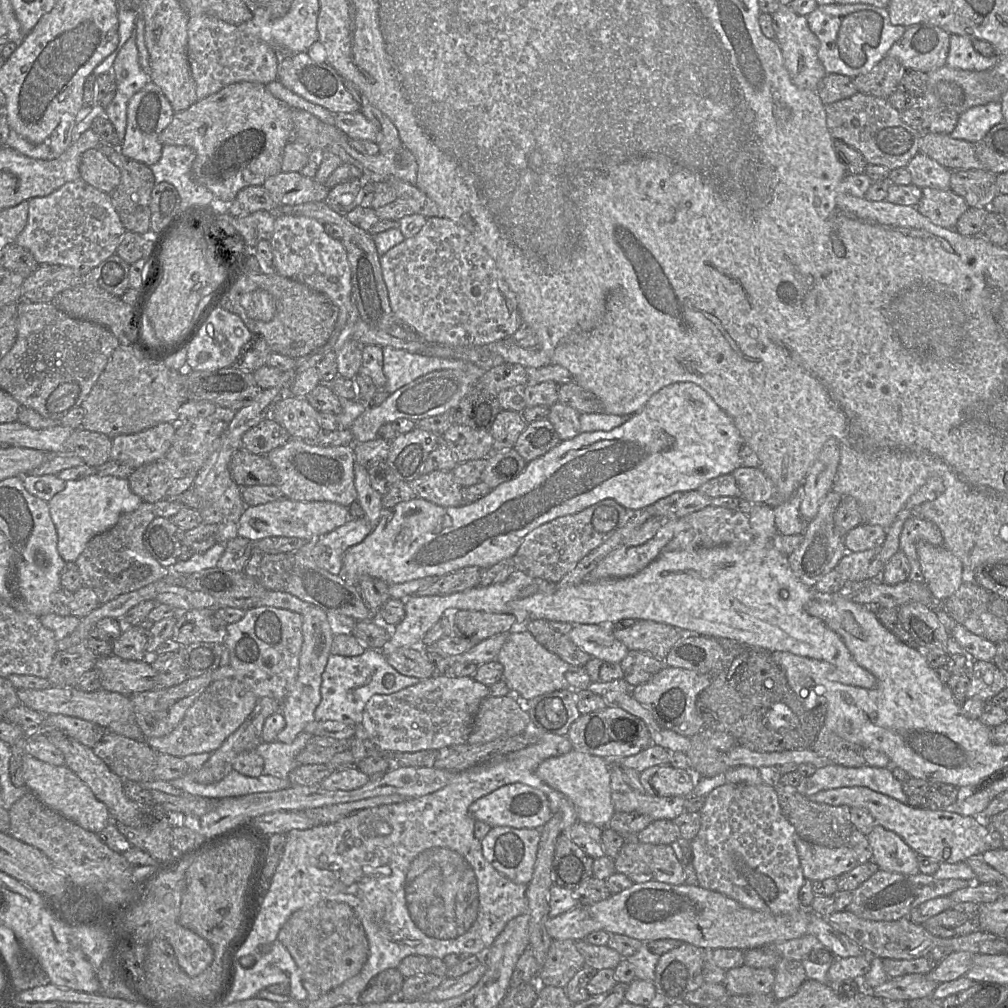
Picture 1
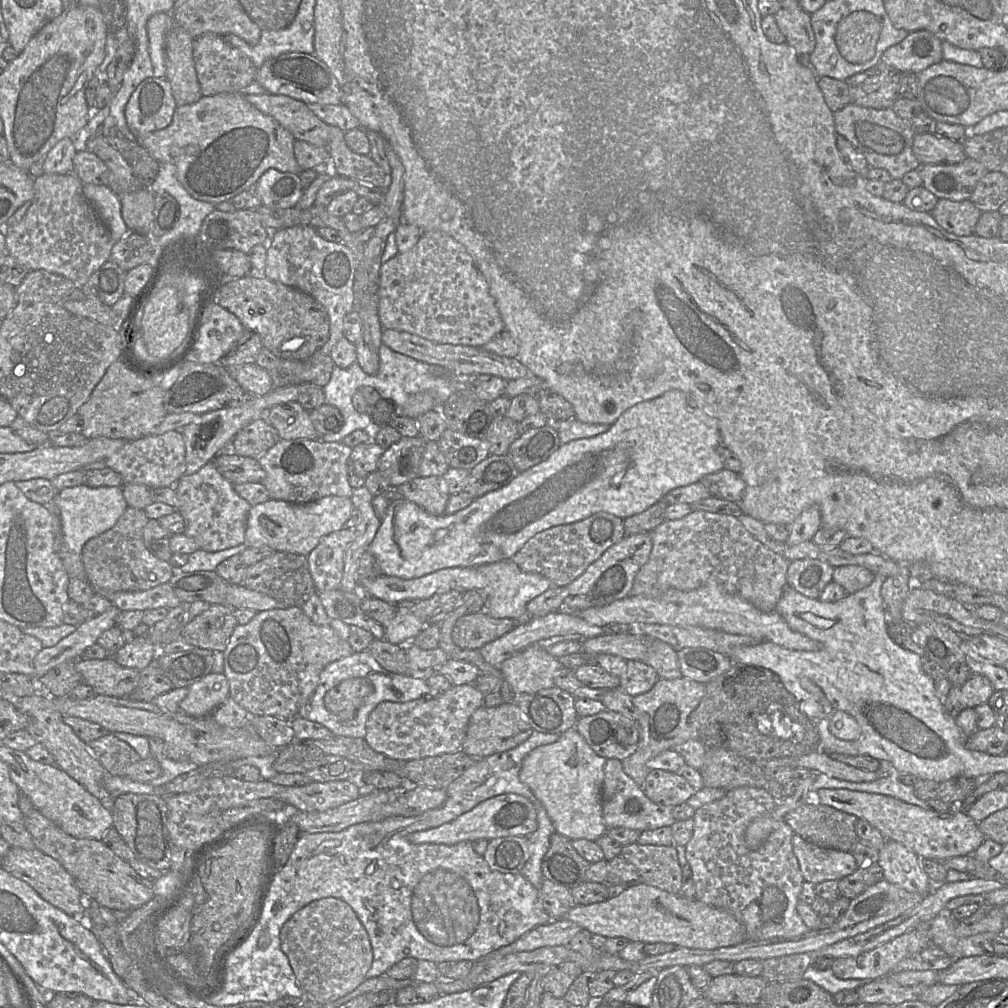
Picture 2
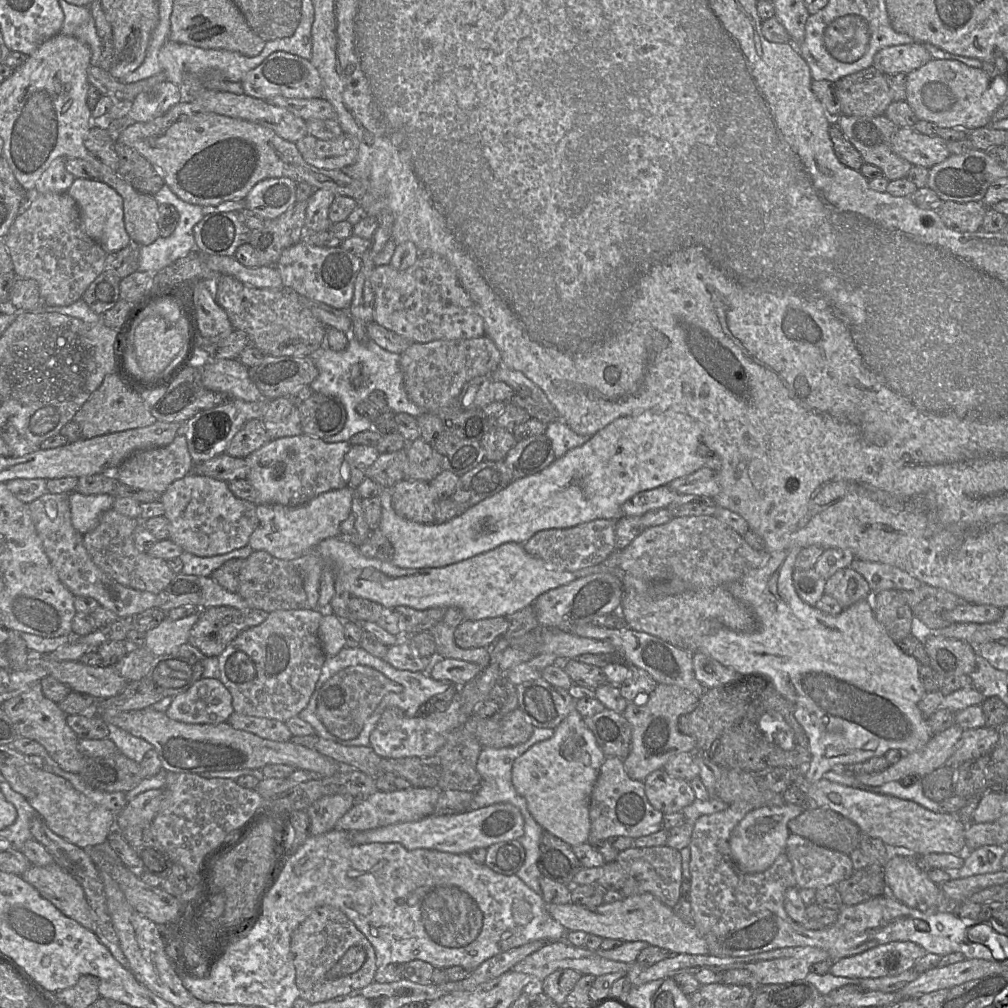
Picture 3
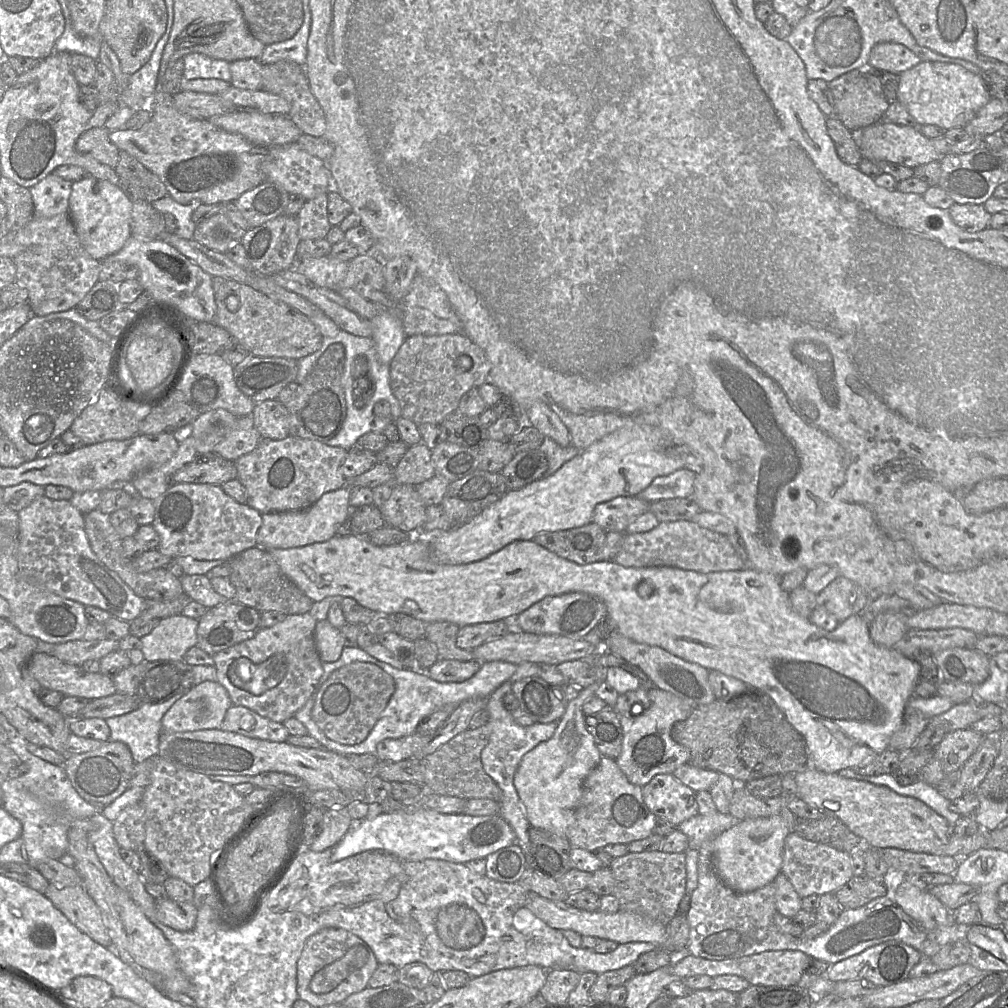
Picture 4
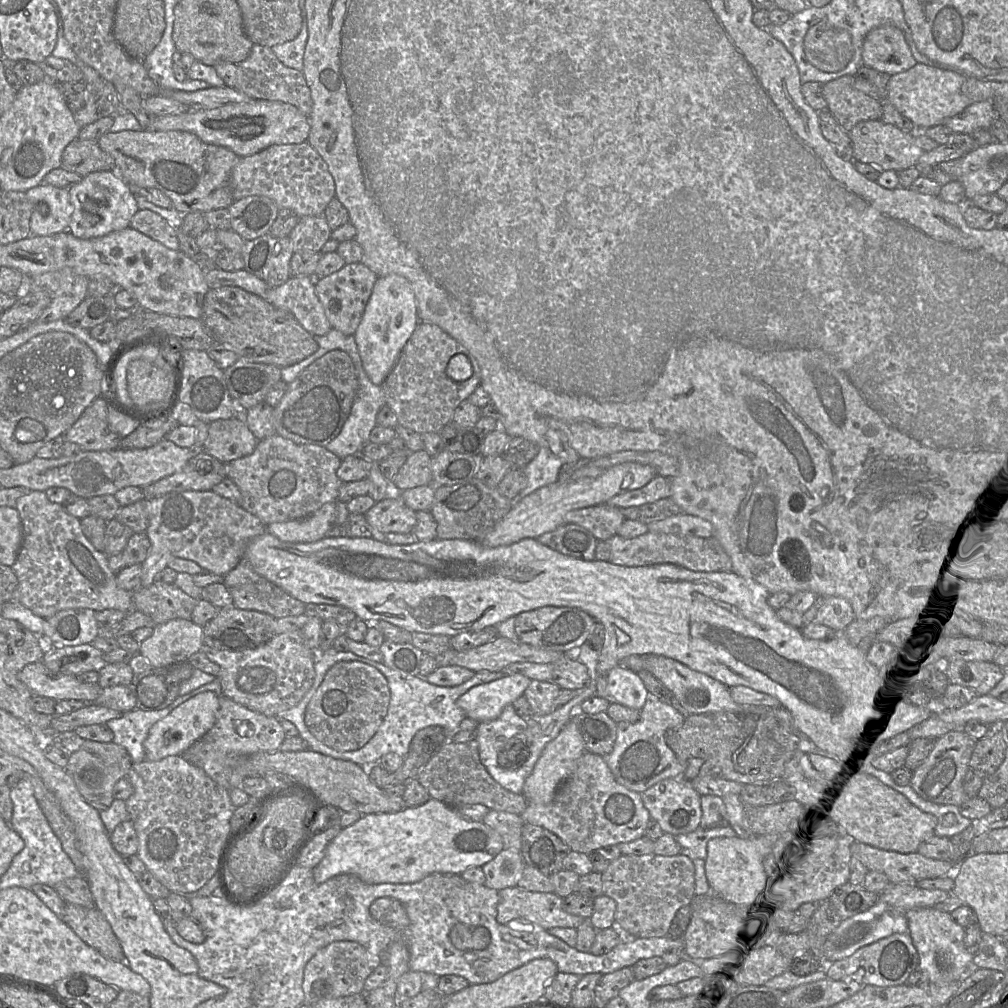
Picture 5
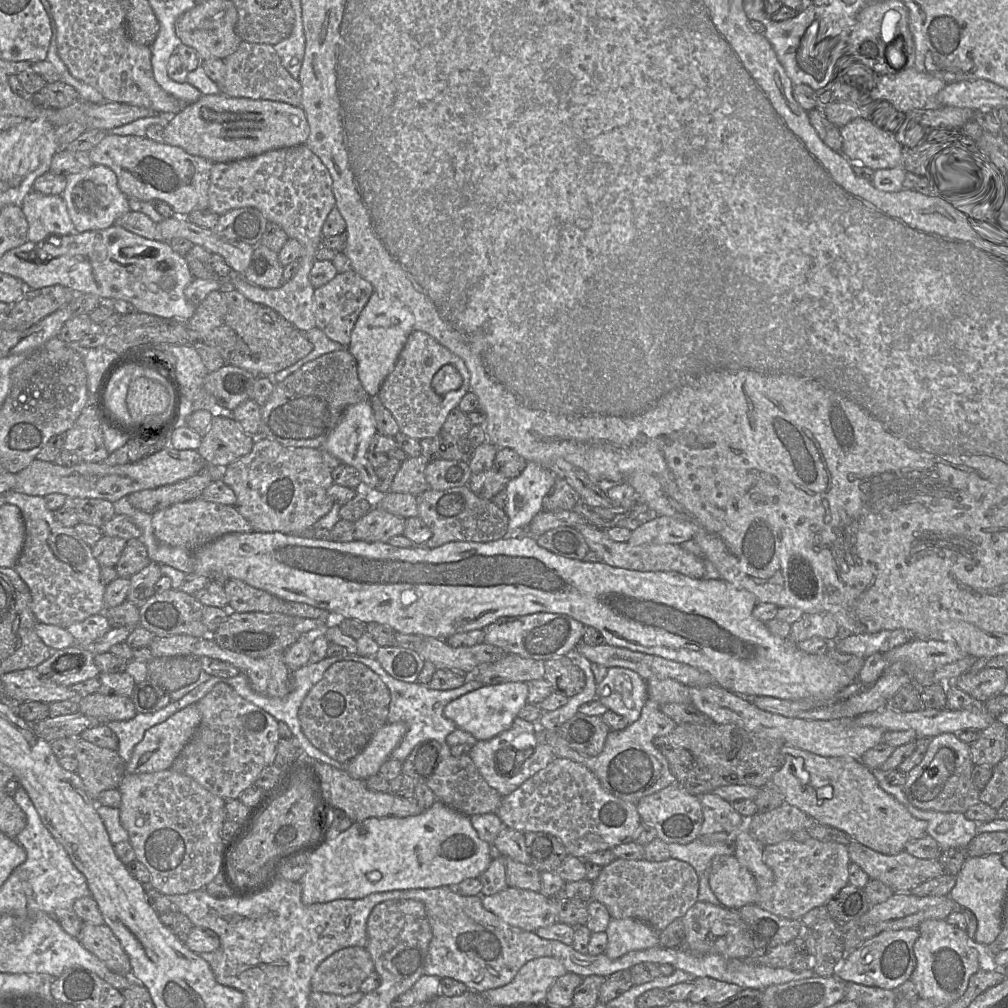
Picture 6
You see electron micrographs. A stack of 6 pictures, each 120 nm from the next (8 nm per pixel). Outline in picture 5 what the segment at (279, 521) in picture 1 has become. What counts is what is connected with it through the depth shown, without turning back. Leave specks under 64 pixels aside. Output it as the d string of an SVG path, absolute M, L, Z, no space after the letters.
M328 502L306 518L271 523L266 531L283 542L312 543L326 537L335 518L336 502Z

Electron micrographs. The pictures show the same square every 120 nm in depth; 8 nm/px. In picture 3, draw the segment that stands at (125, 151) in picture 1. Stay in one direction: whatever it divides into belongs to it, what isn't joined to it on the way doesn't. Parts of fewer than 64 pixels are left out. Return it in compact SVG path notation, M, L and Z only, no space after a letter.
M163 81L139 93L133 100L128 115L136 122L147 122L164 115L180 101L179 86Z

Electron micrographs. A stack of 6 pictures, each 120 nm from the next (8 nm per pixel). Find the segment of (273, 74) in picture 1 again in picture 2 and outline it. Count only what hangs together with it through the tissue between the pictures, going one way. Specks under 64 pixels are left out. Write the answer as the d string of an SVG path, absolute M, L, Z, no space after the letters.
M212 33L193 39L193 60L202 96L239 93L255 80L258 70L243 52Z

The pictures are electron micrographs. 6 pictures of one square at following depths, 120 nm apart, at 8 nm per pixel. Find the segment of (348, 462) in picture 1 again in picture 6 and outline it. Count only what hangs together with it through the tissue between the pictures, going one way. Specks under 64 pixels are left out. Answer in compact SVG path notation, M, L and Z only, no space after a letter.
M257 437L252 451L226 466L222 480L236 495L238 512L250 523L254 532L282 532L303 535L332 508L334 500L327 490L333 484L332 469L328 467L319 448L287 447L277 441Z

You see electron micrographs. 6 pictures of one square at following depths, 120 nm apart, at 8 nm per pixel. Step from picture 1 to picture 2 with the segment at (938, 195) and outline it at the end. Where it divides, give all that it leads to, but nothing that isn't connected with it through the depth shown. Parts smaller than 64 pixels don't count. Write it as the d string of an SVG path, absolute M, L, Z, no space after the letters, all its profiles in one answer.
M938 199L930 213L946 231L959 236L968 236L973 233L982 212L968 199L962 201Z

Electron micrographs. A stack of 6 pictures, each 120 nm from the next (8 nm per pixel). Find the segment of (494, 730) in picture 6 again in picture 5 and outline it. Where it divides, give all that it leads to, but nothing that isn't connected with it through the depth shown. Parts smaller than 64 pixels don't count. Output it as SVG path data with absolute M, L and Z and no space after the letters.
M516 673L472 687L457 700L466 716L478 723L498 718L503 709L523 696L531 679Z

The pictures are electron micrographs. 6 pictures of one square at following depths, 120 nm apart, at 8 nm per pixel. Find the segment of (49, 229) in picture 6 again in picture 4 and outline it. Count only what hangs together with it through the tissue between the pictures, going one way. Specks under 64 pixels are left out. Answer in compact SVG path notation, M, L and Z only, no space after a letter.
M50 173L29 188L34 203L34 217L50 218L68 213L72 183L55 173Z

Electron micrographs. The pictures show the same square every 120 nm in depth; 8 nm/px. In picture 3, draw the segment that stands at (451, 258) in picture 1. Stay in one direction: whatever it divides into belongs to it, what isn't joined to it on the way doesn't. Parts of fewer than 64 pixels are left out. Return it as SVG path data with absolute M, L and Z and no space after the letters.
M421 253L415 263L405 270L397 270L390 264L376 265L371 274L375 295L373 321L411 343L428 343L434 340L463 340L485 335L484 322L457 276L441 256Z

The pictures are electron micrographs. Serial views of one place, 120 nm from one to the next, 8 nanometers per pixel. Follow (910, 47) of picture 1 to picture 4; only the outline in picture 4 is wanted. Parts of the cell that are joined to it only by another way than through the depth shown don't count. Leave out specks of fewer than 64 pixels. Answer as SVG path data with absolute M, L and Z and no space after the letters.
M876 44L869 57L869 68L900 74L921 62L921 59L902 44Z

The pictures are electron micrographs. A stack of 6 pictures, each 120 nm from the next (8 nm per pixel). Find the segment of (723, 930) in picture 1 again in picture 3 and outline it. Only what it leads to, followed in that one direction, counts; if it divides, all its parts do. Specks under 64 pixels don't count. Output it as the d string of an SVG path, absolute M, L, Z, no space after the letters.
M651 893L624 897L613 903L602 903L597 907L576 904L547 905L549 914L567 931L583 931L602 939L622 942L645 941L652 946L667 949L673 954L706 955L709 954L705 940L695 927L680 919L673 908L662 903Z

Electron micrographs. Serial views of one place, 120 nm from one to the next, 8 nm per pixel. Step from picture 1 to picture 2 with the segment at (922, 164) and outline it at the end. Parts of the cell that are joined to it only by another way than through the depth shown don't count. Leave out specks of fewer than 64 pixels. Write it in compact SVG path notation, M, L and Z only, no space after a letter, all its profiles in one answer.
M967 157L958 164L925 164L919 167L922 186L938 199L969 200L977 182L988 172L980 162Z

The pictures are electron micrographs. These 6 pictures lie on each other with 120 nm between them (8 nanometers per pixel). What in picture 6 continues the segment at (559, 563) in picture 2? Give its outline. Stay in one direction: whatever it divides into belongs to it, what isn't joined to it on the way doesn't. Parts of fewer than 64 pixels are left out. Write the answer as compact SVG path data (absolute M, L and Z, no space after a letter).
M560 526L536 538L539 546L548 551L575 560L583 561L589 547L583 535L574 527Z

